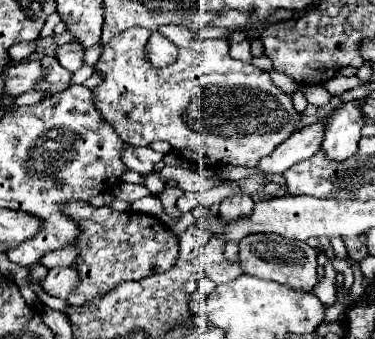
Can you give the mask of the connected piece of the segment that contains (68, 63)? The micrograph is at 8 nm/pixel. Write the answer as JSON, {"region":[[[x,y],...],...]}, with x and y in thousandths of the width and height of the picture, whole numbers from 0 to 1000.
{"region":[[[176,127],[176,133],[165,133],[155,150],[149,150],[149,168],[155,168],[155,180],[160,186],[171,186],[171,198],[181,204],[181,209],[208,209],[213,198],[224,198],[229,192],[229,180],[224,180],[224,150],[229,145],[219,145],[213,139],[213,127]]]}

